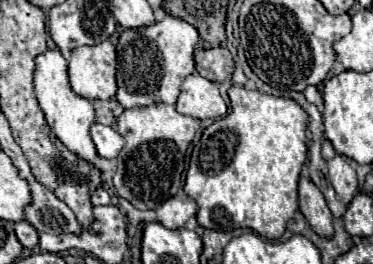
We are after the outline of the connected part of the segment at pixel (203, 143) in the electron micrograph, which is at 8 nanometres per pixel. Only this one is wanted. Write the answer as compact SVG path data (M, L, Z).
M232 86L228 90L232 112L210 124L200 138L200 144L194 146L190 166L186 172L184 192L198 204L198 224L210 230L232 230L232 228L250 228L264 238L278 240L288 220L298 210L298 178L302 164L306 160L306 112L288 98L276 98L262 94L258 90L244 90L242 86Z

